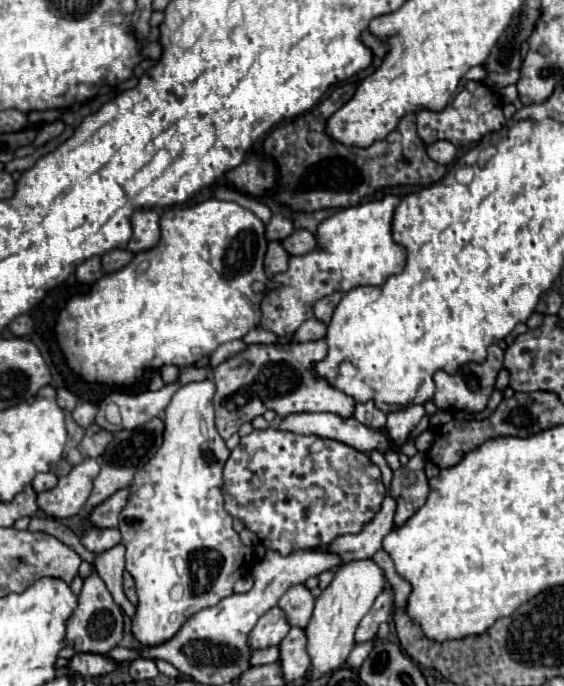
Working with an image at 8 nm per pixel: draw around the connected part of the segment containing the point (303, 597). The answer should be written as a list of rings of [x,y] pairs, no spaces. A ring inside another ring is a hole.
[[[293,585],[279,601],[279,609],[293,627],[305,629],[313,613],[313,597],[305,585]]]

